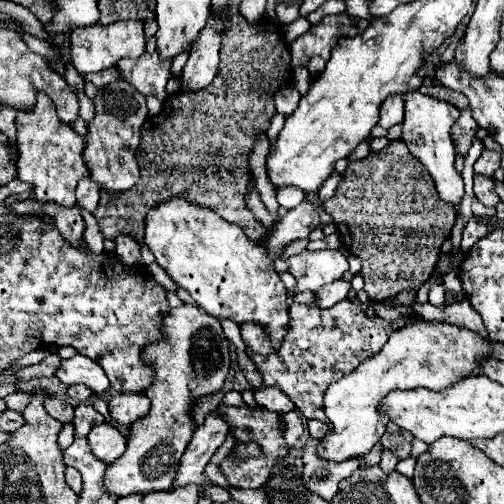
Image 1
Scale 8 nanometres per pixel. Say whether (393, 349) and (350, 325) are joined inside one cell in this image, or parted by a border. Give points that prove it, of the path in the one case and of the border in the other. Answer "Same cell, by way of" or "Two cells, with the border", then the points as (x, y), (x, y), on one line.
Two cells, with the border (352, 372), (362, 362), (378, 355), (378, 352), (382, 350), (384, 344), (389, 340), (390, 334), (403, 325), (410, 323), (411, 318)

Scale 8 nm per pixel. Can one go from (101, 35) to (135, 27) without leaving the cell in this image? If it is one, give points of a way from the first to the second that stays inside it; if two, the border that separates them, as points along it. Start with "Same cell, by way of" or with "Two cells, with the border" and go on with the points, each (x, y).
Same cell, by way of (108, 41), (131, 42)

